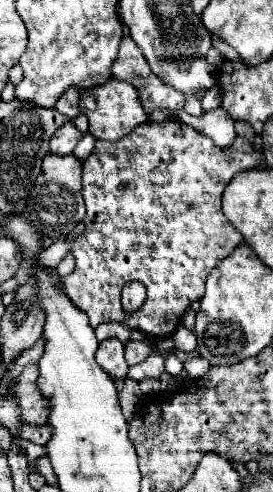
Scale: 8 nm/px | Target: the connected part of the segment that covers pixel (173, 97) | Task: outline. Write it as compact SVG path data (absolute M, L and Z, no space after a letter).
M130 36L122 38L118 58L112 64L112 76L116 80L130 82L138 90L142 108L148 114L158 108L170 108L170 112L178 112L184 106L184 94L180 94L180 90L172 90L172 86L160 82L160 78L152 74L144 54L140 54L140 48Z

